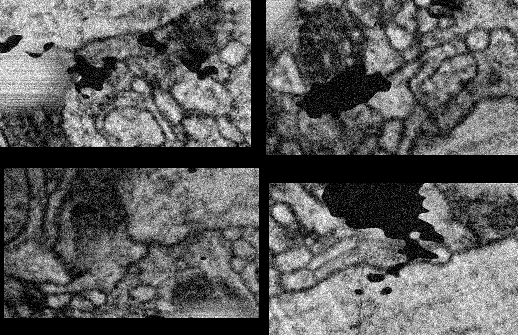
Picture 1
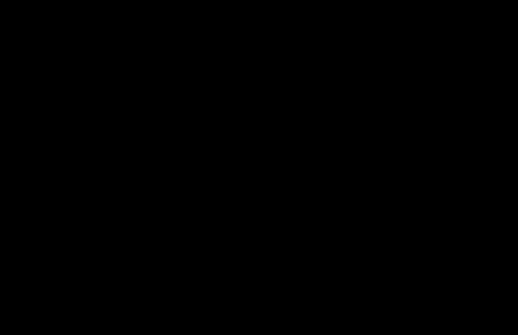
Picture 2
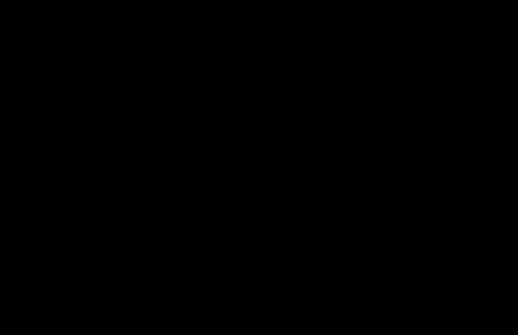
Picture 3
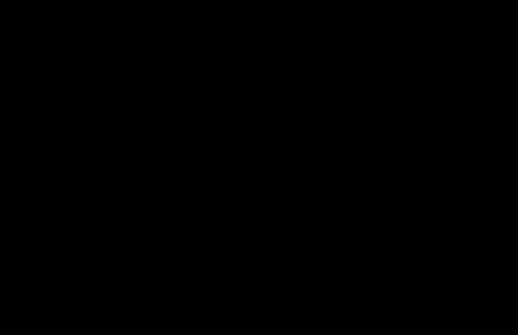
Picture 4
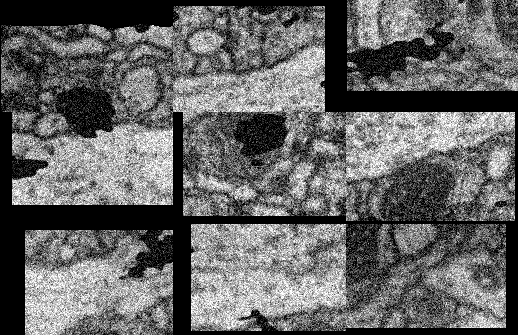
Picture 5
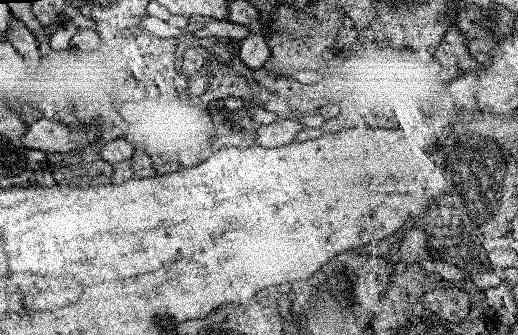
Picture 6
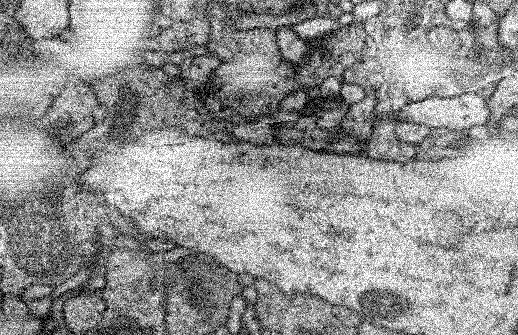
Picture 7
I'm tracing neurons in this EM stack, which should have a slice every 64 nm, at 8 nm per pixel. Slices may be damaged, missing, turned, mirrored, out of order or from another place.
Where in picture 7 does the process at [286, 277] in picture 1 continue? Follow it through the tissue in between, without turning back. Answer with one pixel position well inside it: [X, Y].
[260, 130]

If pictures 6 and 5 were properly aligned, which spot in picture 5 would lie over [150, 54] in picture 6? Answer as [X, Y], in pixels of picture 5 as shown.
[90, 73]

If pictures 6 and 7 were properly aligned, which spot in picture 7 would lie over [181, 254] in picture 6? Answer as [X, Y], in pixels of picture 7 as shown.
[349, 239]

